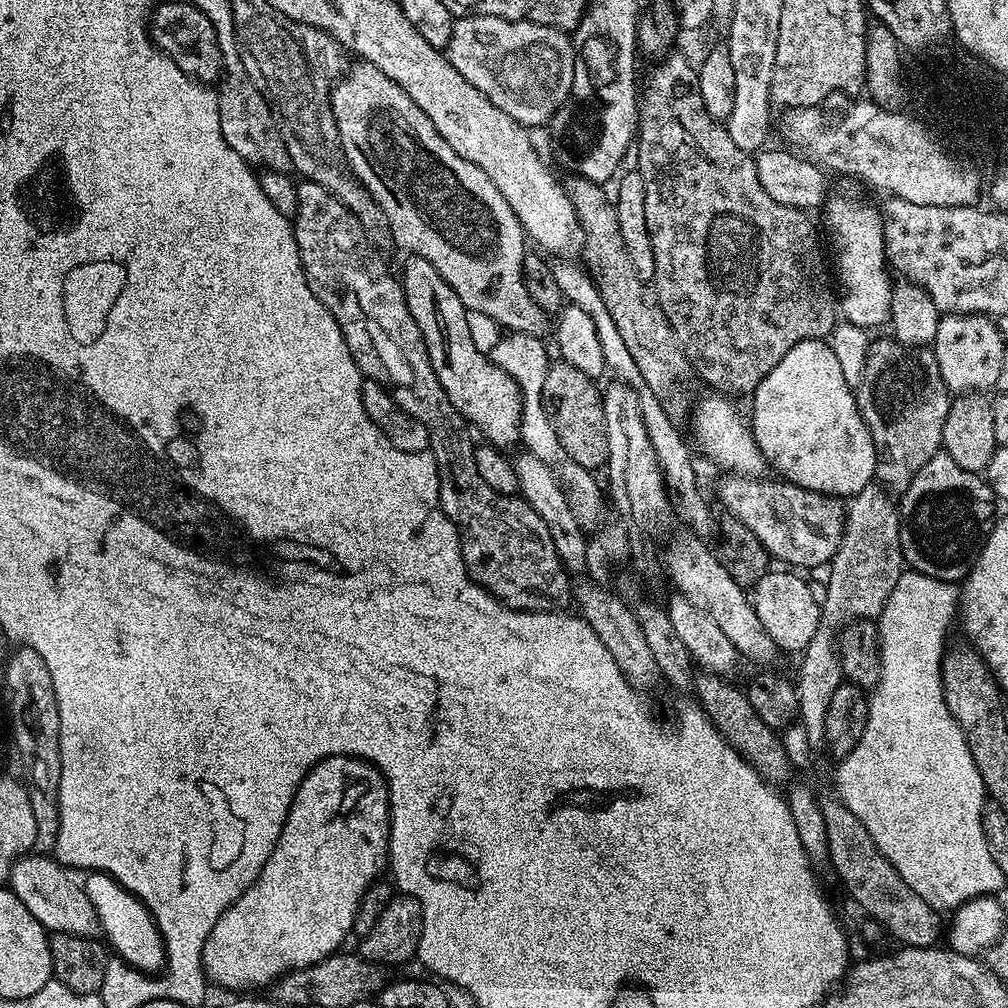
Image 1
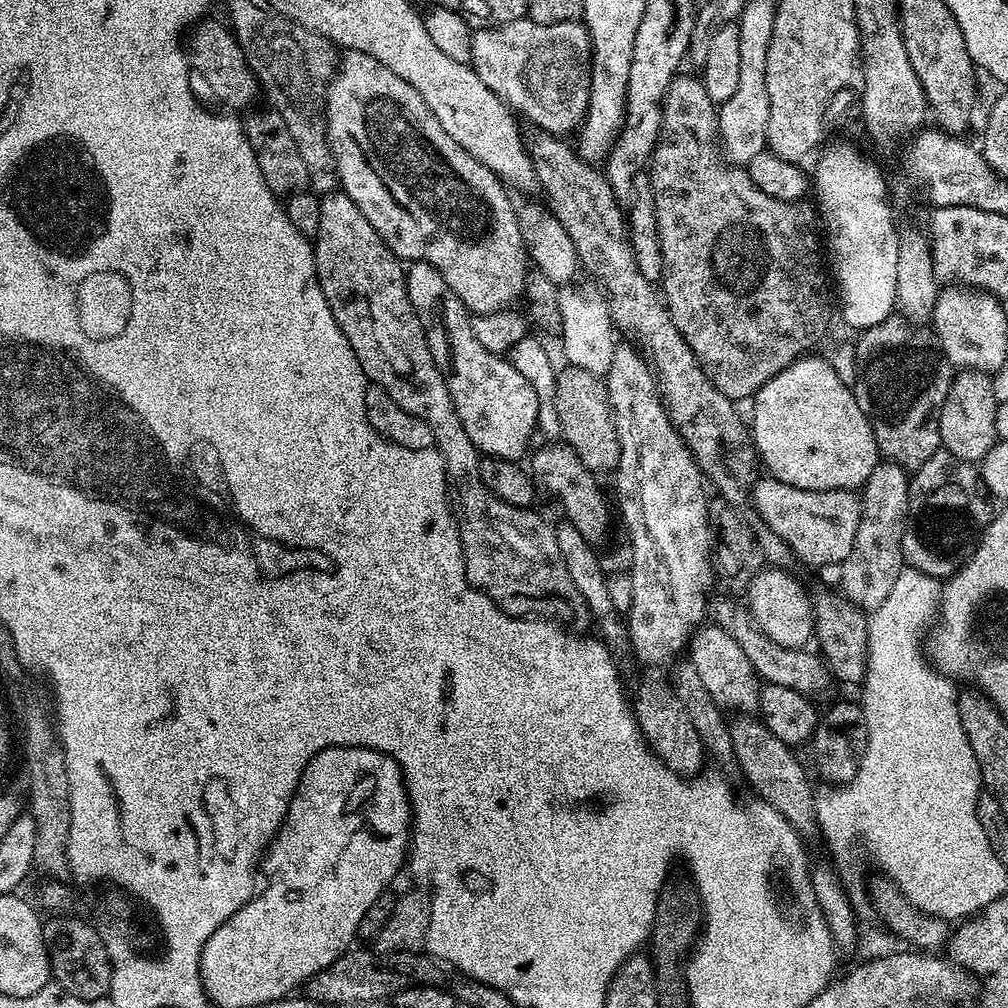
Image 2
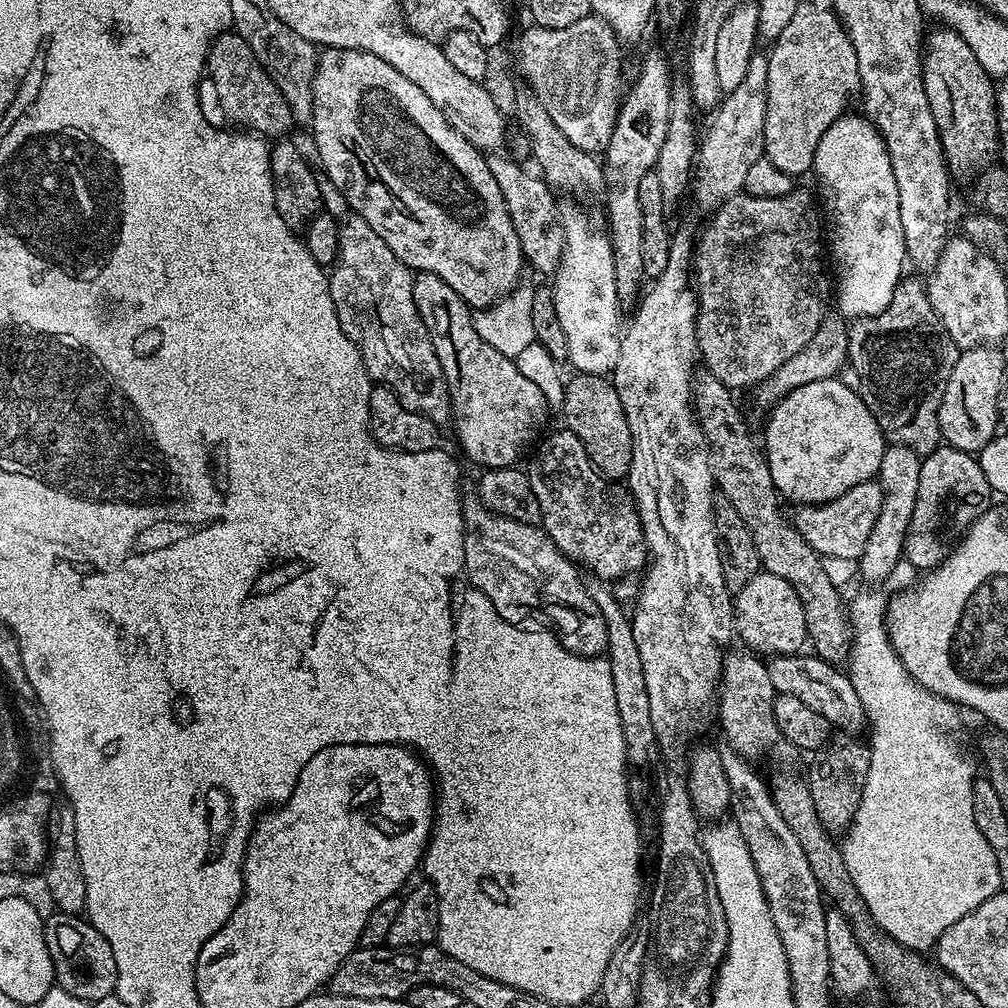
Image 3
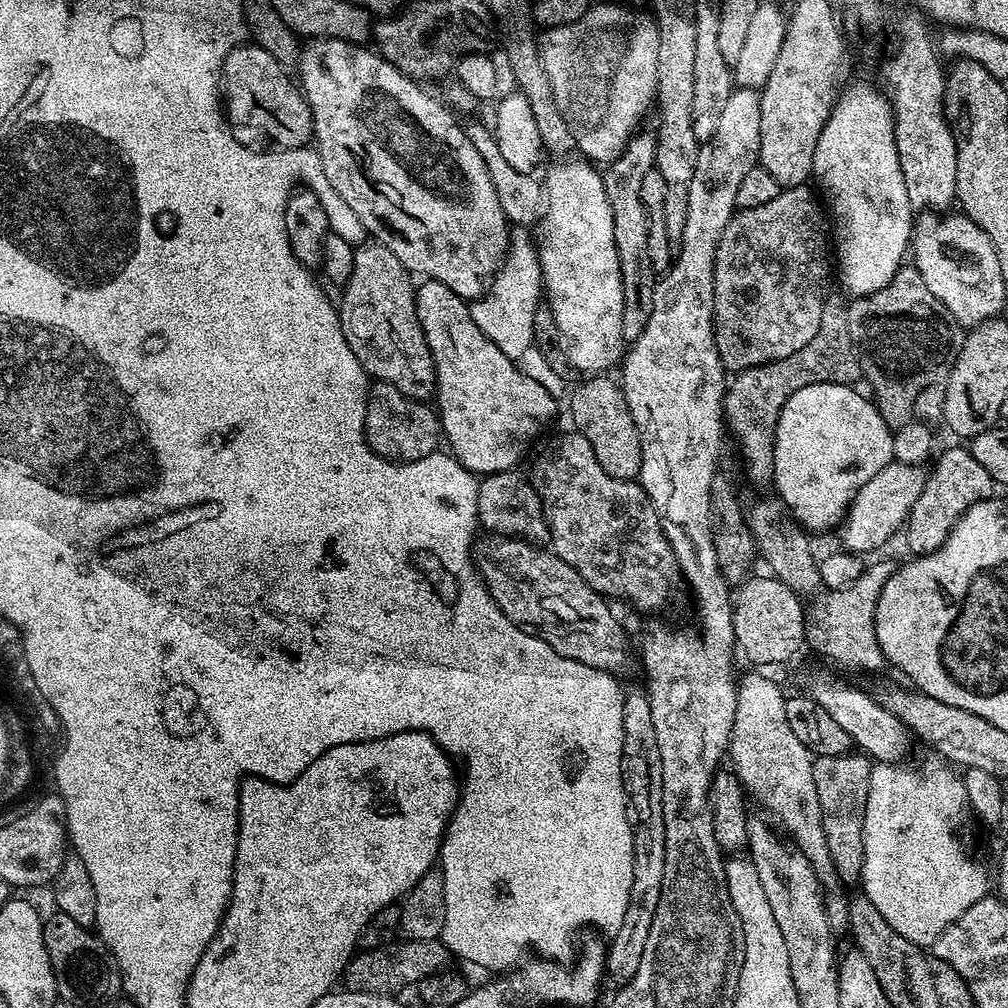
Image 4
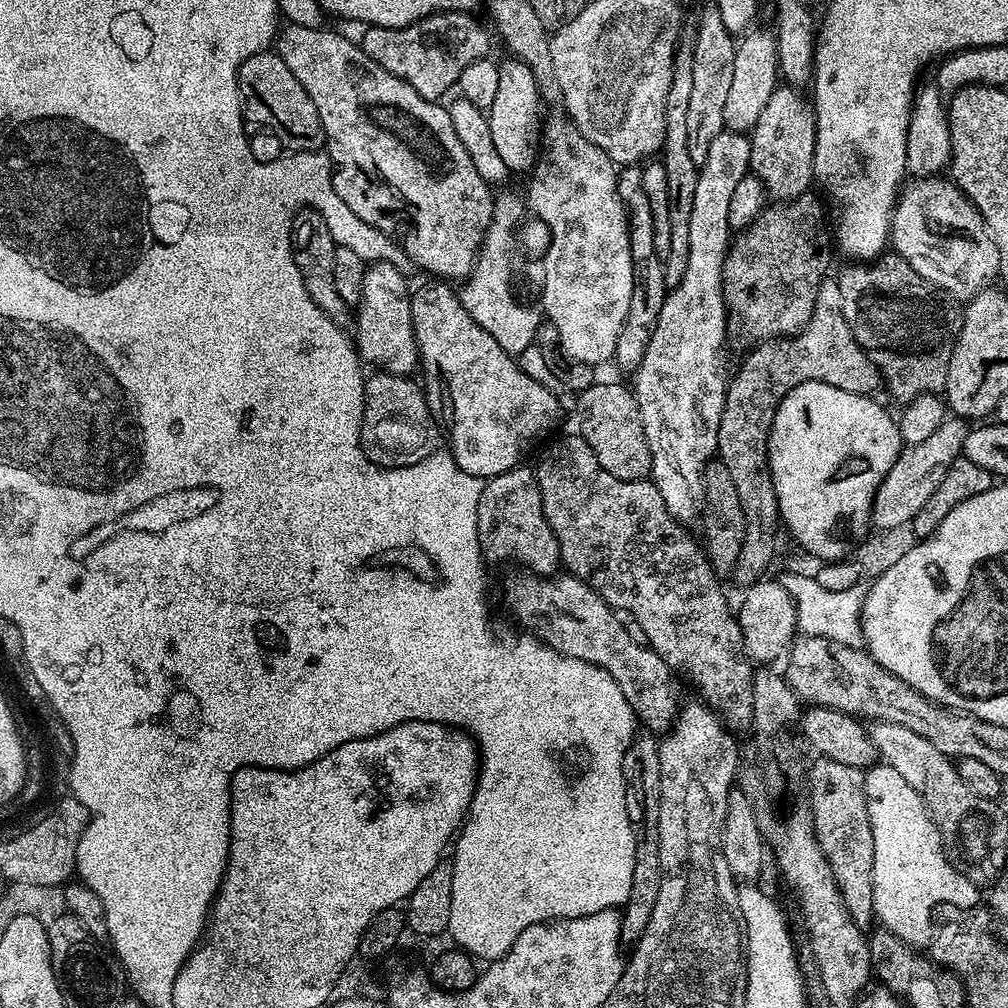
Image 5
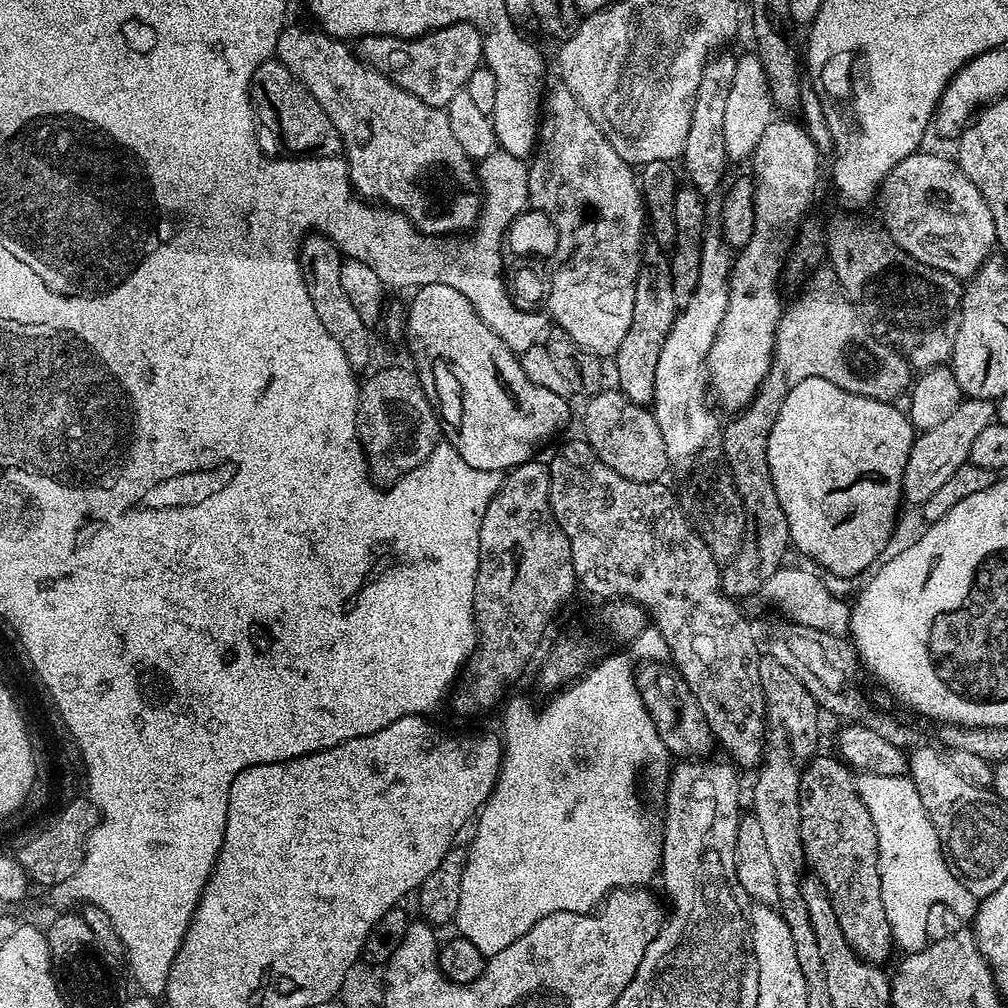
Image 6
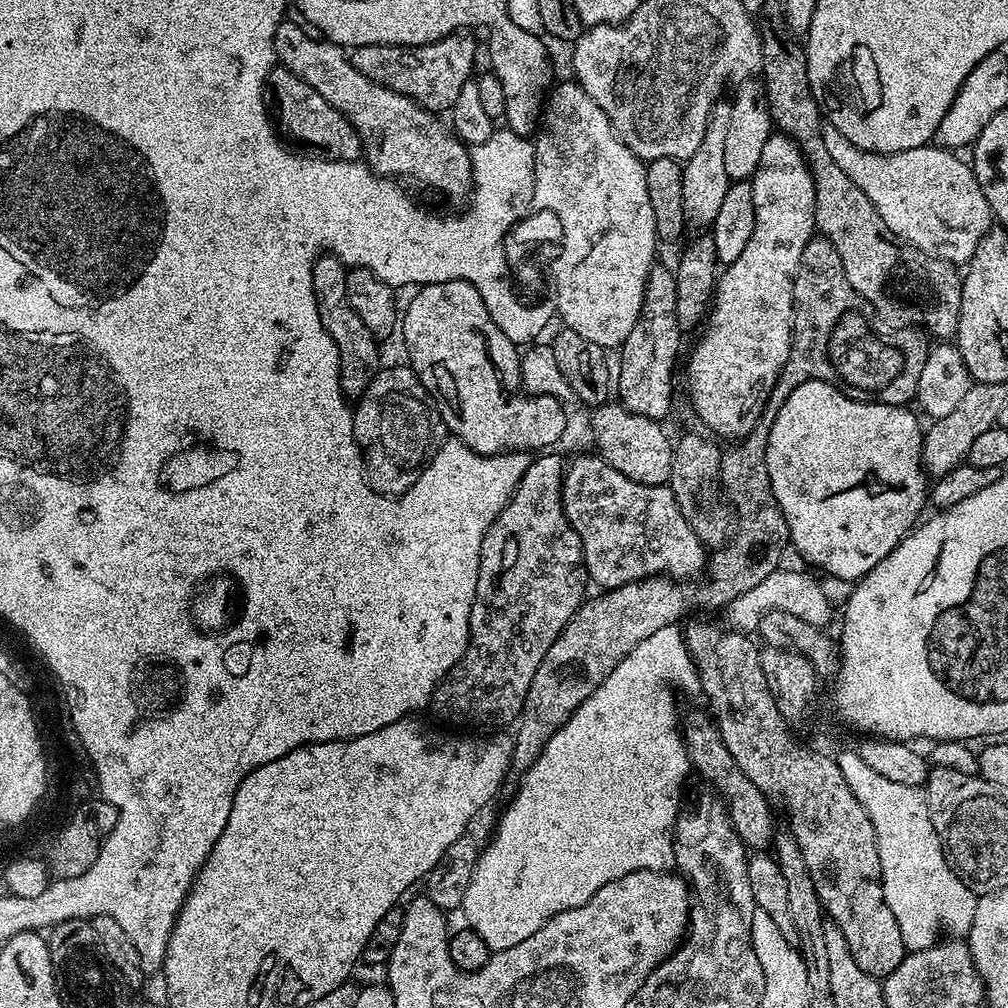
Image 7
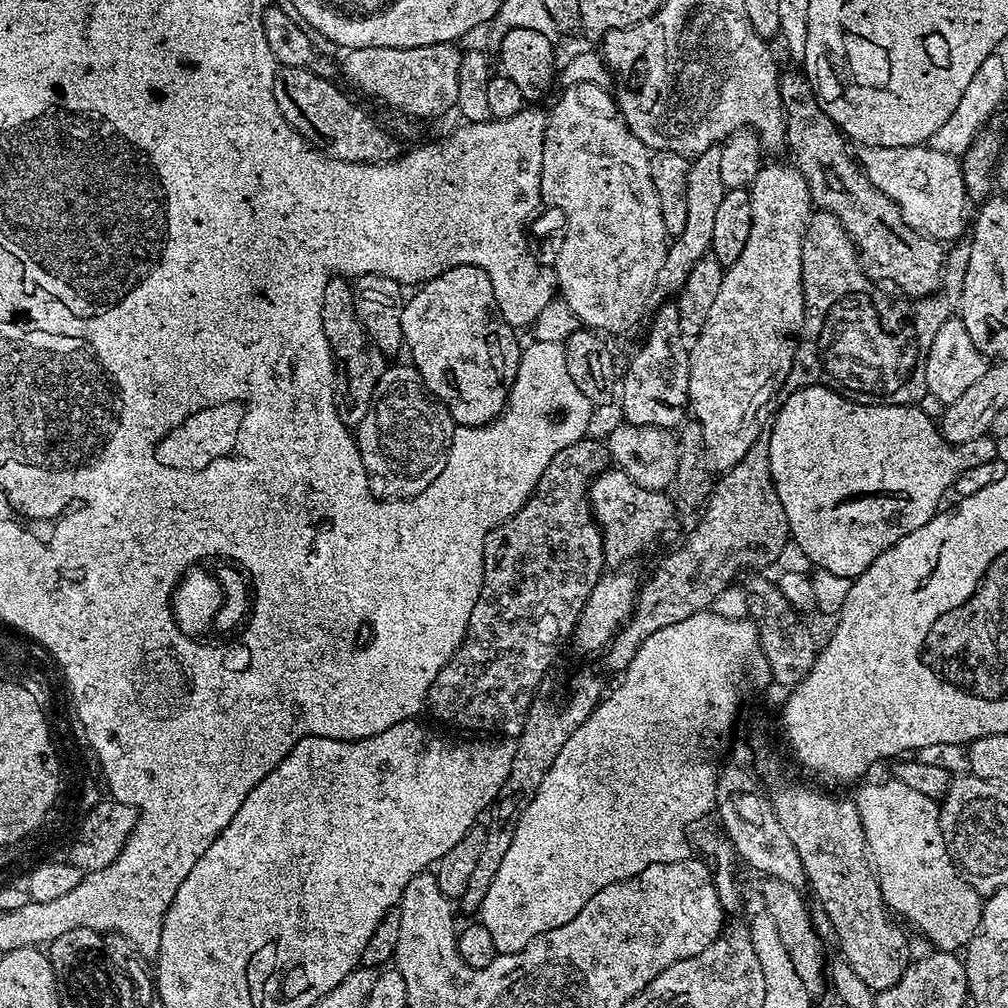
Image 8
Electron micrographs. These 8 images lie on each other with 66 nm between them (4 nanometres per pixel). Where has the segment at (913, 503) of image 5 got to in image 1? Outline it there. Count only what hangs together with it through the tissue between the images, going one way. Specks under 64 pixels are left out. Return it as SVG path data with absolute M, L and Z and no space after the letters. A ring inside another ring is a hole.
M732 474L724 479L728 480L720 484L720 500L725 508L723 511L735 518L761 544L773 561L781 560L784 563L781 565L791 566L796 570L814 570L835 558L844 537L846 515L845 505L837 497L823 496L820 492L811 492L780 478L768 480L769 478L745 478Z

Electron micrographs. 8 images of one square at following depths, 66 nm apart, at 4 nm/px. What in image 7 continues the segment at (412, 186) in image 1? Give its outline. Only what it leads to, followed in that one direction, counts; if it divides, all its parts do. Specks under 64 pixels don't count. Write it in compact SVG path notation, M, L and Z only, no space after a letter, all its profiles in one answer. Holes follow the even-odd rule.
M285 18L285 20L283 20L282 23L280 23L280 25L278 25L274 30L274 50L276 51L276 59L279 67L290 70L295 74L295 76L302 78L302 82L306 82L306 86L314 86L314 90L318 90L318 94L322 94L322 98L326 98L326 102L330 102L330 106L334 106L334 110L338 110L350 123L352 123L354 130L358 135L360 135L360 139L362 141L362 156L366 161L367 167L371 168L372 171L381 178L413 176L414 179L425 184L426 187L433 188L434 191L441 192L442 195L449 196L452 200L460 200L463 196L465 199L472 190L472 158L464 141L460 140L459 137L453 133L453 129L449 127L445 121L444 125L443 122L440 121L443 119L441 119L437 113L428 112L418 102L414 102L410 98L406 98L405 96L390 90L386 86L382 86L378 82L374 82L370 78L366 78L364 74L359 72L359 70L352 65L349 53L345 51L341 45L333 44L332 41L327 38L315 38L316 40L311 40L311 38L308 37L309 29L307 27L304 28L299 28L299 26L292 21L292 18Z

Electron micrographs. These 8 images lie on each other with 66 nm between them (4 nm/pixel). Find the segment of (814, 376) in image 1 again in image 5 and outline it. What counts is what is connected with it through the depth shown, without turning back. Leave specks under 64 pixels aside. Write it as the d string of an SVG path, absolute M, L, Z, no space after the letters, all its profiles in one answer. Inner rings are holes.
M802 382L782 398L774 414L768 461L780 518L789 534L820 562L845 559L849 555L848 536L860 536L870 528L872 499L902 451L897 417L872 399L876 398L862 392L838 390L838 386L826 382Z

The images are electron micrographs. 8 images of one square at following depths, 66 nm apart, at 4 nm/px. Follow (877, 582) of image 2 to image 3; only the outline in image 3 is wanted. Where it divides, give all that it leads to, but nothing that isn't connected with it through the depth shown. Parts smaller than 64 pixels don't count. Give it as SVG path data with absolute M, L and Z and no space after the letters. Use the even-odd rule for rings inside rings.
M888 444L882 454L878 483L884 491L884 501L878 514L878 522L874 522L874 530L870 530L870 538L866 538L864 552L858 561L858 572L861 577L872 580L877 576L881 582L887 581L894 566L904 554L904 536L908 533L908 523L914 514L914 502L918 494L918 478L920 477L921 453L910 446Z

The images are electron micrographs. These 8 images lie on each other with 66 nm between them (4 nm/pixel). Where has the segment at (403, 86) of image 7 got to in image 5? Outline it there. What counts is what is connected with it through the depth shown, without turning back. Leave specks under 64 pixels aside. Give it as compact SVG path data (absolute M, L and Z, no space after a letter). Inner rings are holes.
M439 12L405 28L368 26L363 29L364 37L359 37L358 43L371 60L402 78L402 82L414 86L422 98L439 101L451 88L453 91L462 68L489 55L488 36L476 18L471 12Z

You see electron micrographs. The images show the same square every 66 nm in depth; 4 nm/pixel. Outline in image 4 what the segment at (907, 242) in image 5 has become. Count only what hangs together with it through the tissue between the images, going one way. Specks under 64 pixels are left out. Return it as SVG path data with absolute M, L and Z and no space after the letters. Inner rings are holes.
M957 214L945 220L932 220L929 224L917 223L911 233L910 256L916 259L913 260L914 266L922 274L922 282L926 282L930 294L961 329L971 330L982 321L999 317L1003 313L1000 311L1004 308L1006 285L1002 282L1002 266L998 262L996 247L970 217Z

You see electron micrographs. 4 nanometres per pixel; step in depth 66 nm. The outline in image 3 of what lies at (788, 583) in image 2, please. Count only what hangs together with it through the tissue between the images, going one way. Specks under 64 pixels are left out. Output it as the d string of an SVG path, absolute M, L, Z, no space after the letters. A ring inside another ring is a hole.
M763 570L757 572L742 590L734 596L734 628L744 639L743 647L765 657L791 656L799 653L808 640L806 630L806 614L802 610L802 602L798 602L798 594L794 594L794 586L786 582L786 578L778 578L778 574L770 574Z

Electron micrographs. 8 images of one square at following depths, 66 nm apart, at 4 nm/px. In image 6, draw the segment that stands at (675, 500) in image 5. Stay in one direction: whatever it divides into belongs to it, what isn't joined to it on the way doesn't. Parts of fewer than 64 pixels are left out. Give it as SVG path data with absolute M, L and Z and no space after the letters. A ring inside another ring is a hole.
M709 227L700 241L698 286L694 286L690 298L683 301L676 313L676 320L668 327L661 354L654 366L650 415L656 419L669 465L672 466L687 465L695 460L700 451L713 443L712 435L718 432L716 416L712 413L713 405L710 403L707 363L718 326L722 326L722 314L726 314L728 274L732 271L733 259L733 253L720 237L719 227Z

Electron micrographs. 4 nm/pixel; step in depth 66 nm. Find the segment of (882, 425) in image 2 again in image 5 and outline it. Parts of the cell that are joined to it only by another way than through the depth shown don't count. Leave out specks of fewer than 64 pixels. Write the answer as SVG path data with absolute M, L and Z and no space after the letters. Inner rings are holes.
M884 254L871 262L865 263L863 266L852 267L856 268L848 268L840 276L840 300L838 299L838 307L840 313L848 321L854 338L860 344L861 348L864 349L866 355L872 359L872 365L880 371L881 377L883 377L883 387L885 389L888 387L889 394L900 403L900 406L906 406L911 400L919 396L927 396L935 393L937 390L943 389L944 379L948 376L950 358L952 357L952 351L956 345L956 337L958 335L957 329L954 327L954 320L952 324L952 316L948 313L949 297L936 291L933 285L924 281L922 274L918 274L918 270L914 270L910 266L910 262L906 262L902 257L895 254Z

